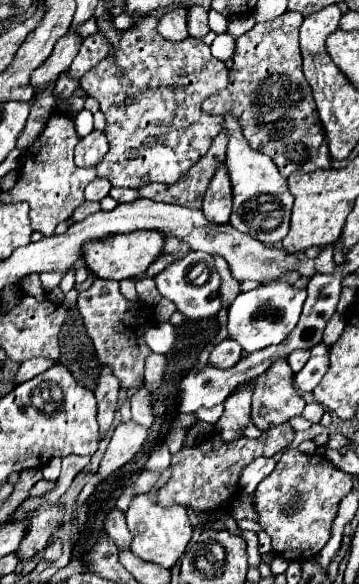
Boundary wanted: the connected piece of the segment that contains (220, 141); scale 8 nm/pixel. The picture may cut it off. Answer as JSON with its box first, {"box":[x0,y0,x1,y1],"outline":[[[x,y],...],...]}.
{"box":[140,130,228,208],"outline":[[[222,130],[208,154],[200,158],[186,176],[182,176],[176,184],[166,186],[166,184],[146,184],[140,188],[140,198],[150,198],[158,202],[170,202],[170,204],[180,204],[180,206],[190,206],[190,208],[200,208],[204,192],[218,170],[218,164],[224,162],[226,156],[226,144],[228,144],[228,134]]]}

